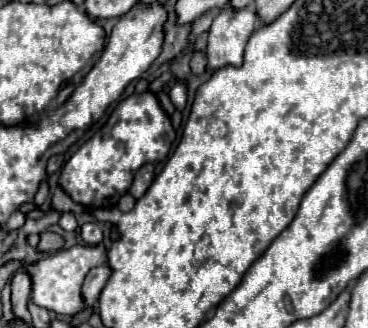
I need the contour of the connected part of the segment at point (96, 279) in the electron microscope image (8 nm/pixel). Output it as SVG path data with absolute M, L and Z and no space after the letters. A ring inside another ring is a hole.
M105 264L105 266L97 266L97 268L91 268L87 278L85 278L85 284L83 284L83 300L87 306L93 306L93 302L99 298L103 286L107 284L111 276L111 268Z

